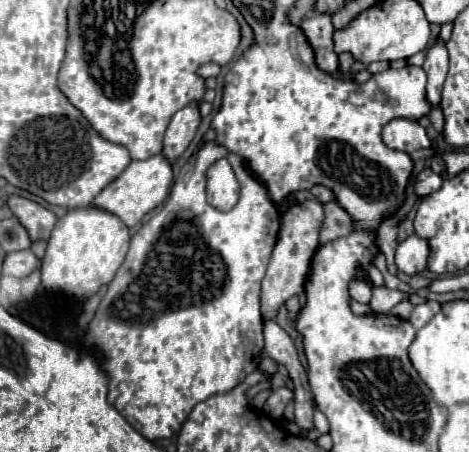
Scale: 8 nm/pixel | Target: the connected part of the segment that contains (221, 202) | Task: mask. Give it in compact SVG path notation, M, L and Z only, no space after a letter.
M220 160L205 173L207 177L207 201L215 207L215 209L221 209L221 211L229 211L232 209L238 199L239 190L236 190L234 182L228 182L228 171L221 170Z

